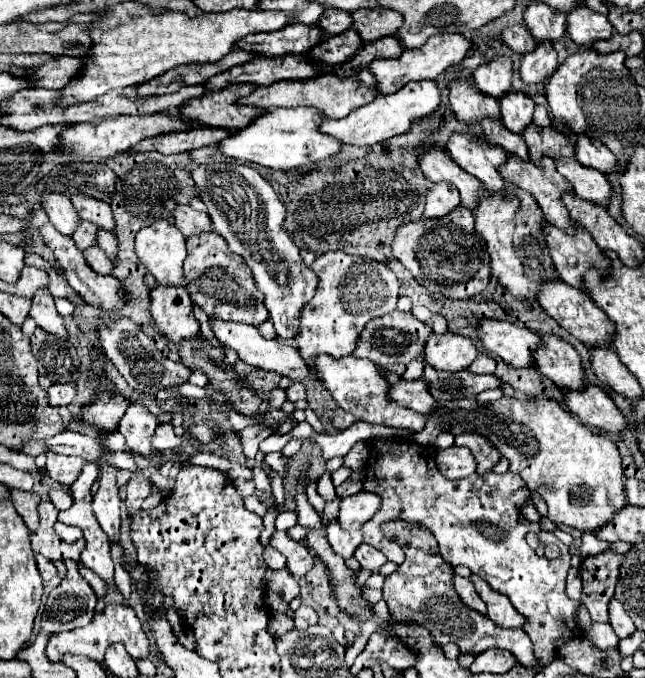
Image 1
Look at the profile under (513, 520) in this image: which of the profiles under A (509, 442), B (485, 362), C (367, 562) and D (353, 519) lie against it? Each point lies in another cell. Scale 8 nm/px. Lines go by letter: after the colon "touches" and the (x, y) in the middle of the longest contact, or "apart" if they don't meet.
A: touches (522, 480)
B: apart
C: touches (376, 549)
D: touches (376, 511)

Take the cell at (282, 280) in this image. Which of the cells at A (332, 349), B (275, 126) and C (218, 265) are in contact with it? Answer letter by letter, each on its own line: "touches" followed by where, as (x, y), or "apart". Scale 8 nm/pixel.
A: touches (308, 301)
B: touches (243, 162)
C: touches (247, 267)

